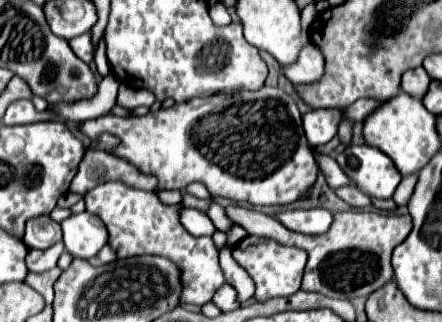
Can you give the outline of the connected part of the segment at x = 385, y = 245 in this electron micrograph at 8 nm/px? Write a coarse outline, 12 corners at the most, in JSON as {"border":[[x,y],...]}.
{"border":[[228,205],[248,235],[304,249],[302,289],[368,297],[392,281],[410,215],[334,213],[328,233],[294,233]]}

